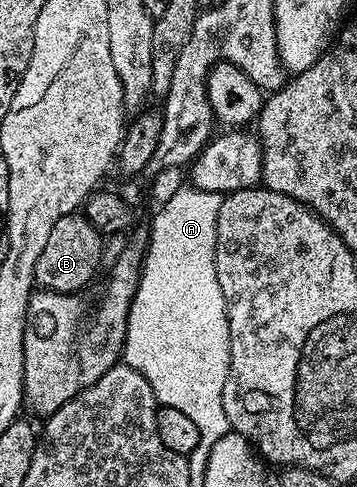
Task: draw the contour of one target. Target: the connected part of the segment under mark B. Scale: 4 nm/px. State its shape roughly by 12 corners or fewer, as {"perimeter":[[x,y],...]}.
{"perimeter":[[82,214],[61,217],[37,257],[35,282],[82,292],[104,236]]}

